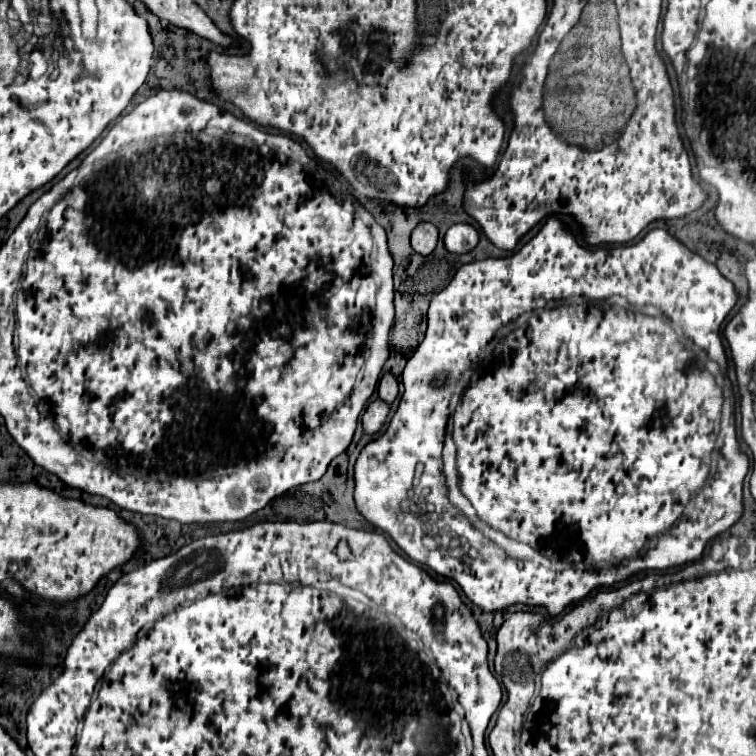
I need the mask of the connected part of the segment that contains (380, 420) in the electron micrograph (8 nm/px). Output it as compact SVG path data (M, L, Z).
M380 399L372 401L372 403L366 407L364 415L362 415L364 433L366 433L366 435L376 435L376 433L382 429L382 425L384 425L384 421L386 421L386 417L388 417L388 411L390 411L390 407L388 407L384 401L380 401Z

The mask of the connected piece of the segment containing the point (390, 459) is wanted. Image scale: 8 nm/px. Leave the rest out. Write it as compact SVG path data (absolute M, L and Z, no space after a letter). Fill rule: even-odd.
M550 217L550 219L548 219L548 221L546 221L546 223L544 223L544 227L542 227L542 229L540 229L540 231L538 231L538 235L536 235L536 237L532 237L532 239L530 239L530 241L528 241L528 243L526 243L526 245L524 245L524 247L522 247L522 249L520 249L520 251L518 251L518 253L514 253L514 255L510 255L510 257L504 257L504 259L484 259L484 261L474 261L474 263L468 263L468 265L462 265L462 269L458 269L458 273L456 273L456 275L454 275L454 279L452 279L452 281L450 281L450 285L448 285L448 287L446 287L446 289L442 289L442 291L440 291L440 293L438 293L438 295L434 295L434 299L432 299L432 301L430 301L430 309L428 309L428 329L426 329L426 335L424 335L424 341L422 341L422 343L420 343L420 345L418 345L418 349L416 349L416 353L414 353L414 355L412 355L412 357L410 357L410 359L408 359L408 363L406 363L406 367L404 367L404 373L402 373L402 383L404 383L404 395L402 395L402 401L400 401L400 405L398 405L398 409L396 409L396 413L394 413L394 417L392 417L392 421L390 421L390 423L388 423L388 429L386 429L386 433L382 433L382 435L378 435L378 439L374 439L374 441L370 441L370 443L368 443L368 445L366 445L366 447L364 447L364 449L362 449L362 453L360 453L360 457L358 457L358 461L356 461L356 467L354 467L354 477L356 477L356 489L354 489L354 499L356 499L356 507L358 507L358 511L360 511L360 513L362 513L362 515L364 515L364 517L366 517L366 519L368 519L368 521L370 521L370 523L372 523L372 525L376 525L376 527L380 527L380 529L382 529L382 531L384 531L384 533L388 533L388 535L390 535L390 537L392 537L392 541L394 541L394 543L396 543L396 545L398 545L398 547L400 547L400 551L402 551L402 553L404 553L404 555L406 555L406 557L410 557L410 559L412 559L412 561L416 561L416 563L422 563L422 565L426 565L426 567L430 567L430 569L432 569L432 571L434 571L434 573L436 573L436 575L442 575L442 577L446 577L446 579L450 579L450 581L456 581L456 583L458 583L458 585L460 585L460 587L462 587L462 591L464 591L464 595L466 595L466 597L468 597L468 599L470 599L470 601L472 601L472 603L474 603L474 605L478 605L478 607L482 607L482 609L484 609L484 611L494 611L494 609L504 609L504 607L508 607L508 605L516 605L516 603L520 603L520 605L536 605L536 607L544 607L544 609L548 609L548 613L550 613L550 615L554 615L554 617L556 617L556 615L558 615L558 613L562 613L562 611L564 611L564 609L566 609L566 607L568 607L568 603L572 603L572 601L580 601L580 599L582 599L582 597L586 597L586 595L588 595L588 593L590 593L590 591L592 591L592 589L594 589L594 587L598 587L598 585L614 585L614 583L618 583L618 581L626 581L626 579L628 579L628 577L630 577L630 575L632 575L632 573L638 573L638 571L644 571L644 569L654 569L654 571L664 571L664 569L672 569L672 567L682 567L682 565L686 565L686 563L690 563L690 561L696 561L696 559L700 559L700 557L702 557L702 551L704 551L704 547L706 547L706 543L708 543L708 541L710 541L710 539L712 539L712 537L716 537L716 535L718 535L718 533L722 533L722 531L726 531L726 529L728 529L728 527L732 527L732 525L734 525L734 523L736 523L736 521L738 521L738 519L740 519L740 515L742 515L742 481L744 481L744 477L746 477L746 471L748 471L748 459L746 459L746 455L744 455L744 453L740 453L740 447L738 447L738 439L736 439L736 427L734 427L734 417L732 417L732 413L724 413L724 419L722 419L722 425L720 425L720 409L722 409L722 389L720 389L720 387L718 387L718 383L716 383L716 377L714 377L714 375L710 375L710 373L704 373L704 371L700 371L700 369L698 369L698 367L692 367L692 365L696 365L696 363L694 363L694 361L692 361L692 355L694 355L694 354L695 354L695 353L698 353L698 352L699 352L699 354L704 354L704 355L707 355L707 356L708 356L708 359L709 359L709 360L714 360L714 361L716 361L716 363L718 363L718 367L720 367L720 369L724 369L724 367L726 367L726 355L724 355L724 347L722 347L722 337L720 337L720 333L718 333L718 331L720 331L720 327L722 327L722 323L724 323L724 319L726 319L726 317L728 317L728 313L730 313L730 311L732 311L732 307L734 307L734 305L736 305L736 299L738 299L738 295L736 295L736 291L734 291L734 285L730 285L730 281L726 281L726 277L722 277L722 275L720 275L720 273L718 273L718 271L716 271L716 269L714 269L714 265L706 265L706 261L702 261L702 257L698 257L698 255L696 255L696 253L690 253L690 251L688 251L688 249L686 249L686 247L684 247L684 245L682 245L682 243L680 243L680 241L674 241L674 237L670 237L670 233L666 233L666 231L664 231L664 229L654 229L654 231L650 231L650 233L648 233L648 235L646 235L646 237L644 237L644 239L642 239L642 241L640 241L640 243L630 243L630 245L618 245L618 247L610 247L610 249L608 249L608 247L606 247L606 249L604 249L604 247L598 247L598 249L588 249L588 247L582 247L582 245L578 245L578 241L576 241L576 237L574 237L574 235L572 235L572 233L570 233L570 231L568 231L568 229L566 229L566 227L564 227L564 225L562 225L562 223L560 223L560 221L558 221L558 219L556 219L556 217ZM574 297L578 297L578 299L582 299L582 301L574 301L574 303L572 303L572 305L554 305L554 307L550 307L550 303L554 303L554 301L558 301L558 303L566 303L566 301L568 301L568 299L574 299ZM528 311L534 311L534 315L532 315L532 317L530 317L530 321L528 321L528 327L526 327L526 329L516 329L516 331L513 331L513 332L511 332L511 333L509 333L509 334L507 334L507 335L506 335L506 336L505 336L505 337L504 337L504 338L503 338L503 339L502 339L502 341L501 341L501 340L497 340L497 341L496 341L496 344L495 344L495 348L496 348L496 351L497 351L497 352L499 352L499 353L500 353L500 354L501 354L501 358L502 358L502 362L501 362L501 364L500 364L500 368L497 368L497 369L494 369L494 371L492 371L492 372L490 372L490 373L488 373L488 374L487 374L487 375L483 375L483 376L481 376L481 377L480 377L480 378L479 378L479 380L478 380L478 383L477 383L477 384L476 384L476 385L475 385L475 387L469 387L469 388L468 388L468 386L469 386L469 385L470 385L470 383L471 383L471 380L472 380L472 378L473 378L473 377L474 377L474 374L475 374L475 367L476 367L476 366L470 366L470 365L474 365L474 363L476 363L476 361L478 361L478 359L480 359L480 353L482 353L482 349L484 349L484 347L486 347L486 345L488 345L488 343L490 343L490 341L492 341L492 337L494 337L494 335L496 335L496 331L498 331L498 329L502 329L502 327L506 327L506 325L510 325L510 323L512 323L512 321L514 321L514 319L516 319L516 317L520 317L520 315L522 315L522 313L528 313ZM448 405L449 405L449 408L450 408L450 409L455 409L455 408L456 408L456 413L454 413L454 442L453 442L453 440L452 440L452 437L451 437L451 435L450 435L450 434L449 434L449 433L448 433L448 434L447 434L447 436L446 436L446 425L448 425L448 417L450 417L450 409L448 409ZM714 443L716 443L716 449L718 449L718 451L720 451L720 461L718 461L718 469L716 469L716 471L714 471L714 473L710 473L710 469L712 469L712 465L710 465L710 463L712 463L712 451L714 451ZM456 447L458 447L458 471L460 471L460 489L462 489L462 493L464 493L464 495L466 495L466 497L468 497L468 499L470 499L470 501L472 501L472 505L474 505L474 508L473 508L473 507L472 507L472 505L471 505L471 503L470 503L470 502L469 502L469 500L468 500L468 499L467 499L467 498L466 498L466 497L465 497L465 496L464 496L464 495L463 495L463 494L462 494L462 493L461 493L461 492L460 492L460 490L459 490L459 475L458 475L458 472L457 472L457 465L456 465ZM448 497L449 497L449 500L450 500L450 502L451 502L451 503L452 503L452 505L453 505L453 506L454 506L454 507L456 507L456 508L457 508L457 509L459 509L459 510L461 510L461 511L462 511L462 512L463 512L463 513L464 513L464 514L465 514L465 516L466 516L466 517L467 517L467 518L468 518L468 519L469 519L469 521L470 521L470 522L471 522L471 523L472 523L472 525L473 525L473 527L474 527L474 528L476 528L476 529L485 529L485 530L486 530L486 531L483 531L483 532L482 532L482 533L483 533L483 535L484 535L484 537L486 537L486 539L490 539L490 541L492 541L492 542L494 542L494 543L495 543L495 544L496 544L496 545L498 545L498 546L499 546L499 547L500 547L500 548L502 548L502 549L503 549L503 550L504 550L504 551L505 551L505 552L506 552L506 553L498 553L498 557L490 557L490 561L488 561L488 557L486 557L486 561L470 561L470 557L462 557L462 561L454 561L454 557L450 557L450 549L446 549L446 545L442 545L442 553L438 553L438 549L430 549L430 529L426 529L426 521L434 521L434 517L438 517L438 509L446 509L446 517L452 517L452 515L454 515L454 509L452 509L452 507L450 507L450 503L448 503ZM474 509L476 509L476 511L478 511L478 515L480 515L480 517L482 517L482 519L486 519L486 521L488 521L488 523L490 523L490 525L492 525L492 527L496 527L496 529L498 529L498 531L506 531L506 535L514 535L514 539L518 539L518 541L517 541L517 540L514 540L514 539L510 539L510 538L508 538L508 537L506 537L506 536L505 536L505 535L504 535L504 534L502 534L502 533L501 533L501 532L497 532L497 531L495 531L495 530L493 530L493 529L492 529L492 528L491 528L491 527L489 527L489 525L488 525L488 524L486 524L486 523L485 523L485 522L484 522L484 521L482 521L482 520L481 520L481 521L480 521L480 519L479 519L479 518L478 518L478 516L477 516L477 514L476 514L476 511L475 511L475 510L474 510ZM668 529L672 529L672 537L660 537L660 535L662 535L662 533L664 533L664 531L668 531ZM537 549L540 549L540 551L542 551L542 553L544 553L544 555L550 555L550 557L552 557L552 555L558 555L558 557L566 557L566 555L568 555L568 561L562 561L562 559L542 559L542 563L541 563L541 553L540 553L540 551L539 551L539 550L537 550Z

